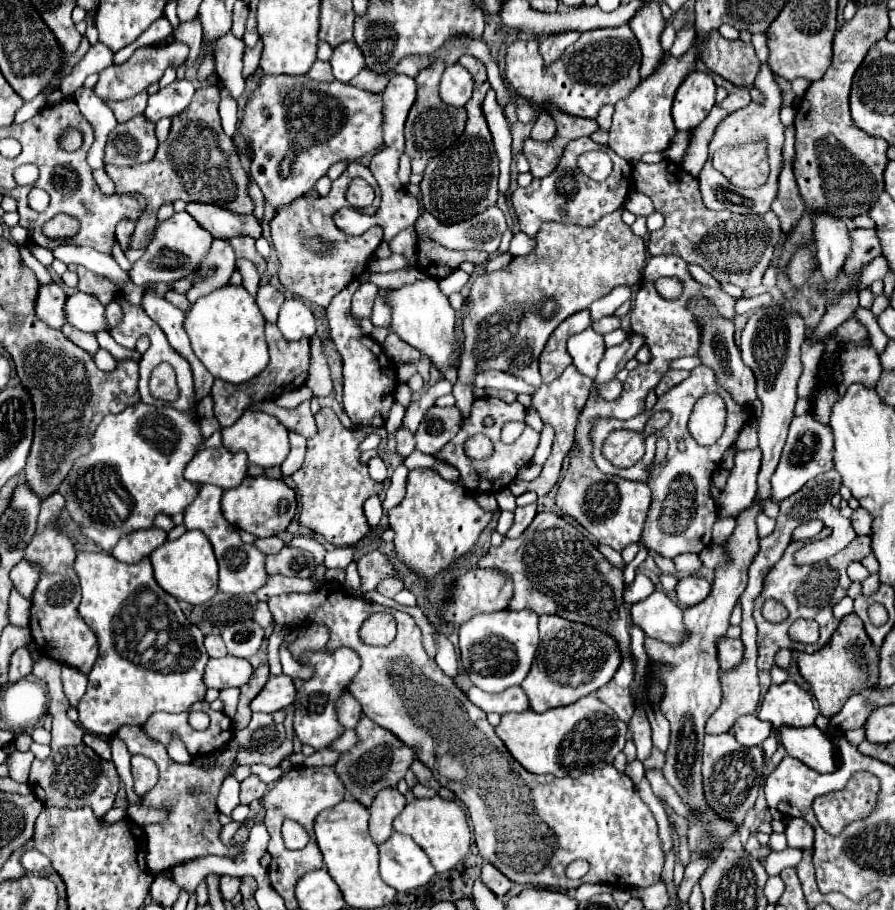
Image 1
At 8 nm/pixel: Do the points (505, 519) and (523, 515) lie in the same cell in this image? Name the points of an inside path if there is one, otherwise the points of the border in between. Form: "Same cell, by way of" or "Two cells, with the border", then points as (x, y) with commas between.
Two cells, with the border (506, 537), (506, 535), (508, 535), (508, 531), (510, 531), (514, 523), (514, 512)

